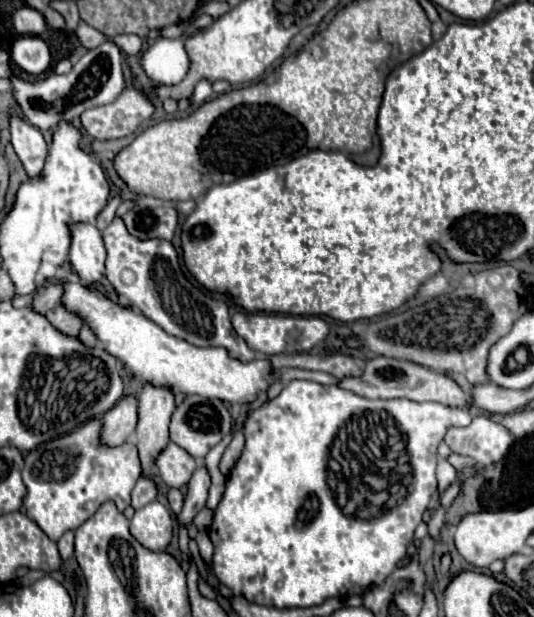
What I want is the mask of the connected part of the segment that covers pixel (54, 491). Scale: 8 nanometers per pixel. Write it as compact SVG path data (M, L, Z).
M90 420L86 426L40 444L24 456L22 480L28 494L24 496L26 512L54 542L68 530L76 530L84 524L102 502L114 500L122 512L130 506L132 488L140 476L140 460L134 444L122 444L118 448L104 448L98 444L102 422Z

